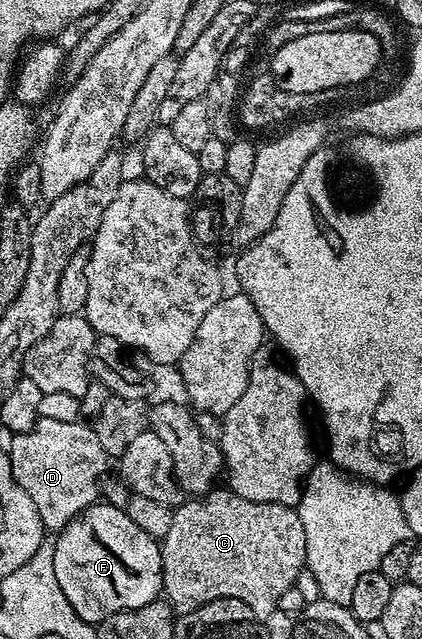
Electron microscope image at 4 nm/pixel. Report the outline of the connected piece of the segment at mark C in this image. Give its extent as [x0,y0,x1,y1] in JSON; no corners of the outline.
[160,488,306,616]

